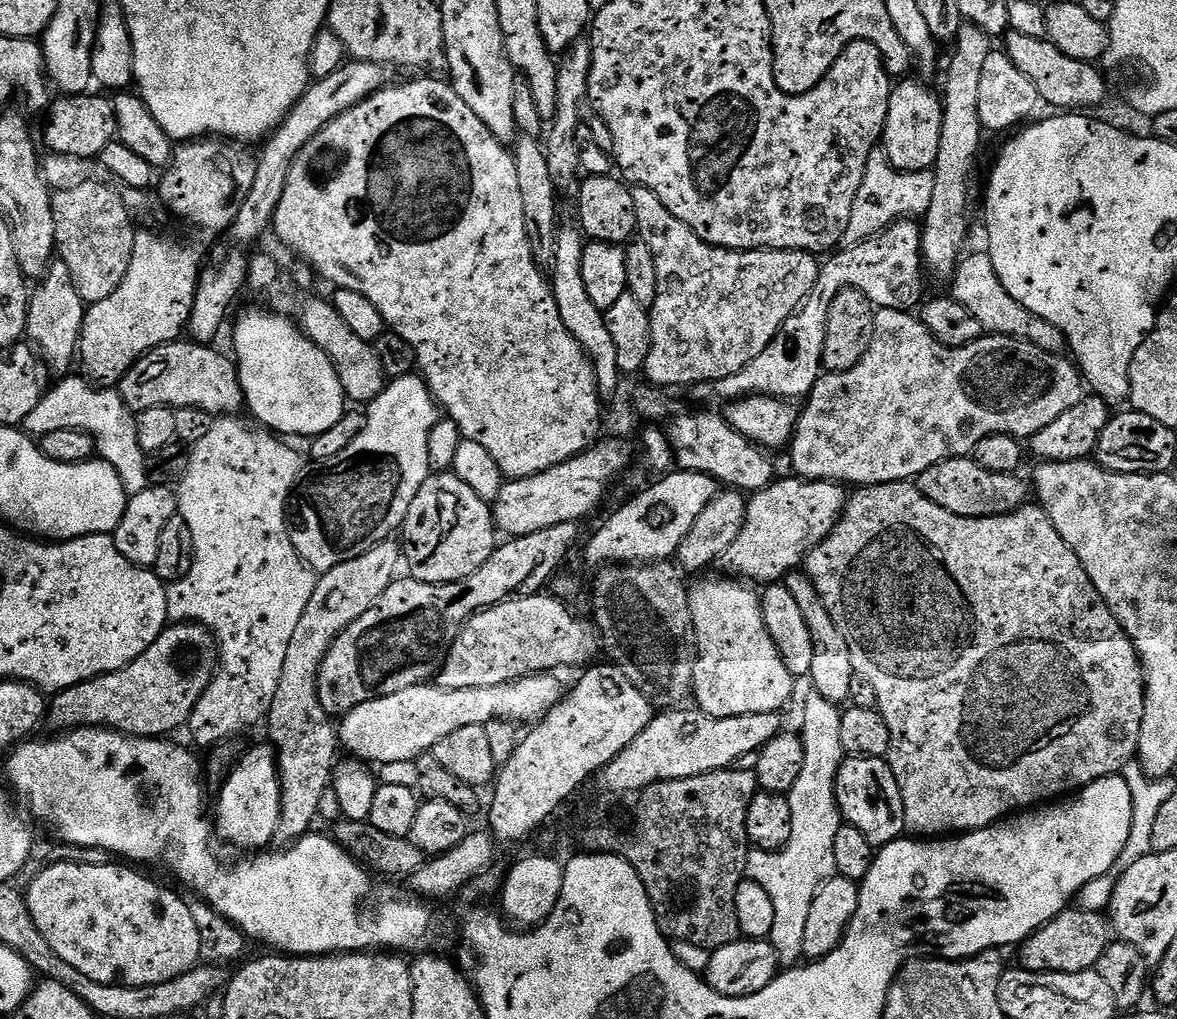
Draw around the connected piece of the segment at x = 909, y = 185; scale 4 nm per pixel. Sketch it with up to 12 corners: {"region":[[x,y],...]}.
{"region":[[877,146],[843,243],[930,206],[931,171],[900,172]]}

